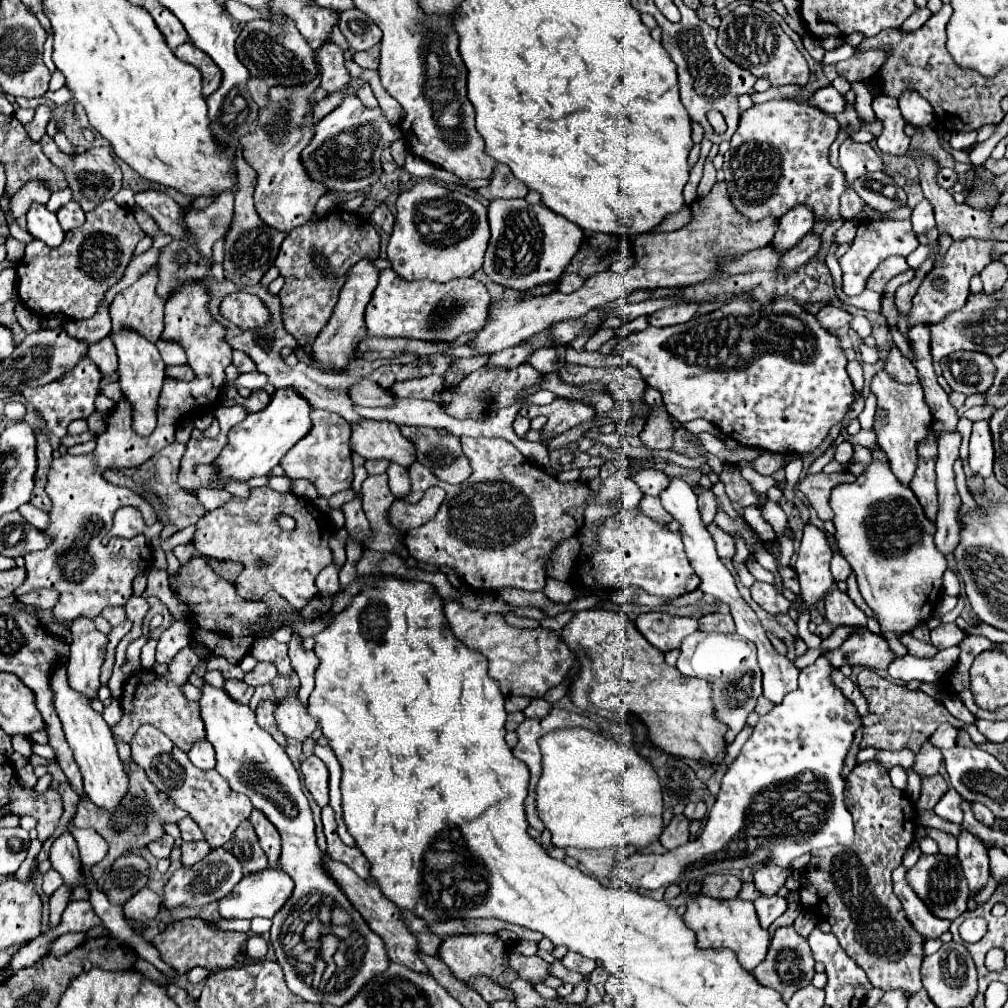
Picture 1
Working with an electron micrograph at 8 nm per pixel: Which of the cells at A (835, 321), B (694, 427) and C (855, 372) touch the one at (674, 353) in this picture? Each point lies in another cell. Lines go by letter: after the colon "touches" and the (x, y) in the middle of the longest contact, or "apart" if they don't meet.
A: touches (821, 325)
B: touches (705, 420)
C: touches (849, 376)

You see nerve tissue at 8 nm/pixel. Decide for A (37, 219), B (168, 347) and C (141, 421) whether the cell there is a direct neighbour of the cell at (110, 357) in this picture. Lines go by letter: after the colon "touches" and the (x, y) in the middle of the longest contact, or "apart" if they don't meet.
A: apart
B: apart
C: touches (116, 351)

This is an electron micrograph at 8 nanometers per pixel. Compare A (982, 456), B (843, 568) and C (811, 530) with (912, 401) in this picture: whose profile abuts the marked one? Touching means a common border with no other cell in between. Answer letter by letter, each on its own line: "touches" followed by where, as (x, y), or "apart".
A: apart
B: apart
C: apart

